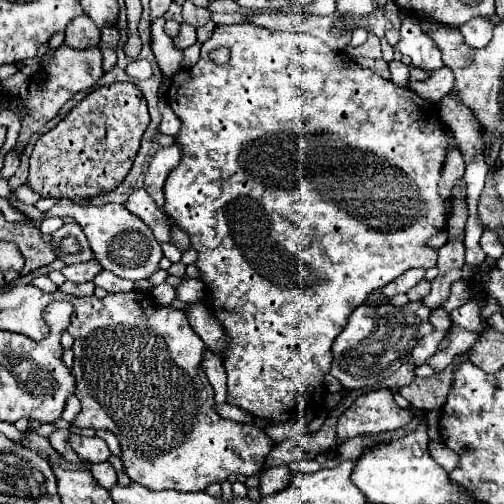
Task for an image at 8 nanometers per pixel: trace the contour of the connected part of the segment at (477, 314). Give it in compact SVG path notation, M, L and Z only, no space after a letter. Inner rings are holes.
M469 300L467 304L463 304L459 308L459 312L453 312L453 324L471 332L485 332L489 330L489 322L483 320L481 316L481 308L475 300Z

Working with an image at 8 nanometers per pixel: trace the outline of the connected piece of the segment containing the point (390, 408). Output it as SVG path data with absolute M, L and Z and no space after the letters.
M379 388L355 398L355 402L339 416L337 438L343 442L359 434L397 430L407 426L411 420L413 412L397 406L391 390Z

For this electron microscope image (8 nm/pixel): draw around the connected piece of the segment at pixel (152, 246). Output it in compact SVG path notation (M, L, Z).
M61 200L57 206L53 206L47 216L67 216L73 218L85 232L91 250L95 258L101 262L101 266L109 272L113 272L119 278L137 282L143 278L149 278L153 272L159 270L159 260L163 258L163 250L159 242L155 240L151 228L139 220L139 216L131 214L121 204L105 204L105 206L81 206L73 200Z

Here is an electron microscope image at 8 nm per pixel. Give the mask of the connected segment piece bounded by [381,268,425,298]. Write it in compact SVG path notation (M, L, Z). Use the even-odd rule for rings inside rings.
M413 268L409 272L403 272L397 280L393 280L389 286L385 286L381 292L387 296L387 298L393 298L395 294L401 294L401 292L409 292L417 282L421 282L425 276L425 270L421 268Z

